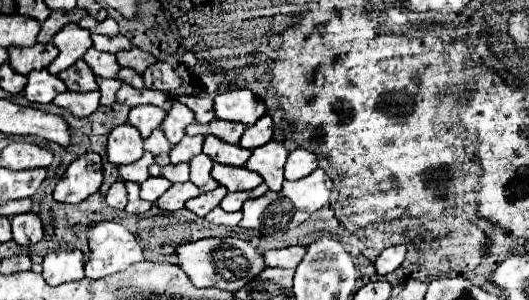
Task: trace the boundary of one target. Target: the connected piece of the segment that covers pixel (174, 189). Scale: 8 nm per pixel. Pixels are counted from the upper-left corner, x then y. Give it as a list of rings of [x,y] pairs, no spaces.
[[[191,182],[173,184],[173,186],[157,200],[157,206],[159,206],[161,210],[175,212],[175,210],[181,210],[189,198],[195,198],[195,196],[199,196],[199,194],[201,194],[201,190],[197,190],[197,186],[191,184]]]

